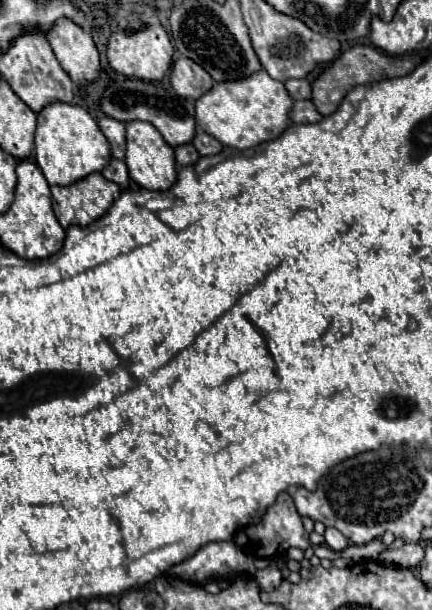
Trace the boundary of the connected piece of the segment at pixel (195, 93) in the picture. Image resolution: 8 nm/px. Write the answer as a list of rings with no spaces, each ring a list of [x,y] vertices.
[[[184,56],[174,60],[170,82],[176,94],[188,100],[198,100],[214,86],[214,80],[210,78],[210,74],[202,66],[198,66],[196,62]]]

